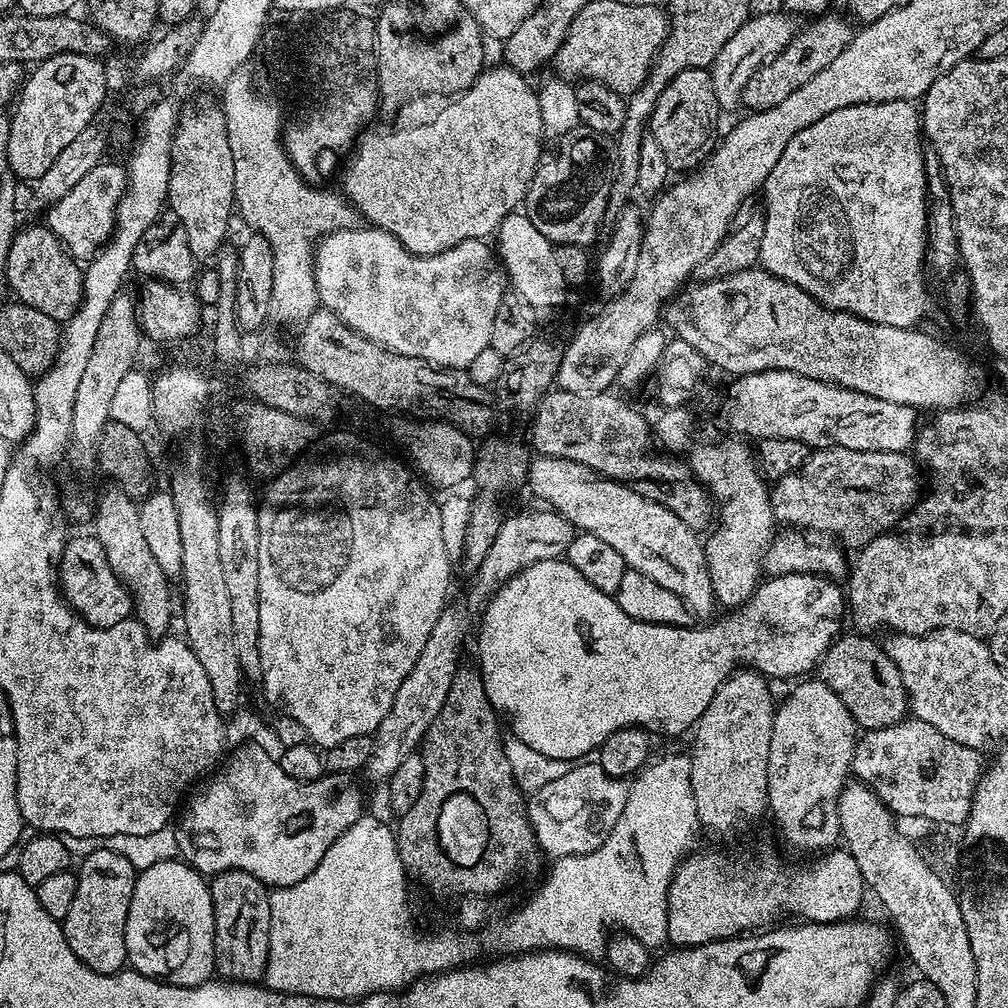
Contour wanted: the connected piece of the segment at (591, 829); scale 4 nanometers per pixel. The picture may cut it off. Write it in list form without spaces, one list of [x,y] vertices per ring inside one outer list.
[[[586,761],[575,763],[569,767],[566,774],[546,783],[527,797],[528,820],[536,836],[537,845],[542,852],[544,850],[552,855],[552,858],[587,851],[613,828],[626,804],[627,781],[609,775],[595,761]]]

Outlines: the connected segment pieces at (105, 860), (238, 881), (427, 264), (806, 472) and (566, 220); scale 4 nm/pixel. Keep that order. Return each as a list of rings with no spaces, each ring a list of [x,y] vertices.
[[[105,848],[94,850],[79,864],[76,872],[78,890],[74,890],[74,902],[62,921],[64,937],[70,950],[74,950],[90,970],[98,974],[114,974],[128,964],[124,931],[138,873],[122,854],[114,854],[114,850]]]
[[[227,868],[211,877],[216,972],[232,982],[256,982],[264,975],[270,950],[270,888],[254,874]]]
[[[381,228],[346,229],[328,234],[315,245],[315,269],[319,303],[327,311],[375,344],[426,360],[438,368],[454,368],[458,362],[467,368],[489,347],[493,318],[506,295],[502,286],[506,276],[497,253],[487,241],[478,239],[458,242],[458,246],[433,256],[416,256],[406,251],[394,234]]]
[[[822,448],[813,451],[797,472],[786,474],[771,485],[772,512],[781,525],[827,534],[841,545],[856,550],[871,542],[875,536],[895,528],[901,516],[909,512],[913,504],[920,499],[922,487],[920,488],[919,471],[921,472],[921,469],[917,461],[902,452]]]
[[[583,126],[571,128],[559,137],[556,153],[553,156],[545,155],[532,181],[528,193],[524,195],[523,211],[527,212],[530,222],[542,230],[542,234],[553,245],[558,244],[583,244],[591,245],[592,239],[597,239],[600,223],[604,221],[604,211],[608,205],[608,195],[612,179],[616,173],[616,145],[609,137],[600,132],[592,132]]]

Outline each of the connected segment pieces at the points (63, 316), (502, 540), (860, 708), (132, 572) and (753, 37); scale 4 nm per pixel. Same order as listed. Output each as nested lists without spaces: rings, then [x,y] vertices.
[[[46,226],[28,228],[17,231],[12,238],[12,245],[8,251],[8,286],[14,293],[15,299],[26,306],[34,306],[34,310],[42,310],[42,314],[50,314],[50,318],[66,322],[75,314],[80,298],[84,295],[84,282],[81,265],[76,265],[67,248],[60,239]]]
[[[532,508],[529,512],[520,512],[517,516],[509,515],[504,523],[500,525],[498,534],[494,538],[494,546],[490,546],[490,554],[482,562],[480,569],[471,577],[472,585],[468,588],[468,593],[464,596],[461,604],[449,603],[434,622],[434,630],[430,630],[430,638],[426,638],[426,646],[422,646],[422,654],[418,654],[418,662],[414,662],[414,670],[406,674],[406,678],[398,686],[398,694],[394,694],[394,702],[382,722],[374,733],[374,747],[370,753],[371,759],[376,759],[376,768],[383,774],[392,773],[407,755],[415,753],[421,747],[424,735],[428,732],[428,727],[434,722],[434,718],[442,710],[442,706],[448,697],[448,691],[452,685],[452,678],[456,673],[460,660],[460,647],[464,644],[464,639],[471,637],[474,632],[474,625],[479,621],[481,612],[488,605],[488,600],[496,589],[508,579],[509,576],[519,572],[528,564],[533,564],[538,560],[549,559],[550,554],[556,554],[559,550],[567,549],[574,535],[572,524],[565,516],[552,514],[549,518],[546,513],[539,512]]]
[[[860,635],[864,636],[837,636],[824,651],[818,665],[818,676],[842,698],[857,726],[864,730],[885,728],[909,715],[908,691],[902,682],[902,674],[898,674],[898,666],[894,666],[887,651],[868,637],[871,635]]]
[[[109,487],[109,492],[104,492],[94,504],[94,535],[98,542],[102,542],[102,550],[106,550],[106,562],[110,562],[110,570],[114,570],[116,579],[127,588],[132,596],[132,611],[135,619],[140,621],[140,625],[147,630],[149,636],[153,638],[163,638],[169,635],[172,624],[172,592],[168,589],[170,578],[158,566],[154,554],[150,554],[150,546],[146,546],[146,537],[142,534],[142,525],[138,518],[140,505],[131,496],[120,491],[119,488]]]
[[[787,13],[751,15],[742,27],[735,31],[734,37],[723,44],[710,65],[712,85],[717,105],[724,111],[741,103],[742,91],[749,78],[775,54],[781,53],[796,33],[793,17]]]

